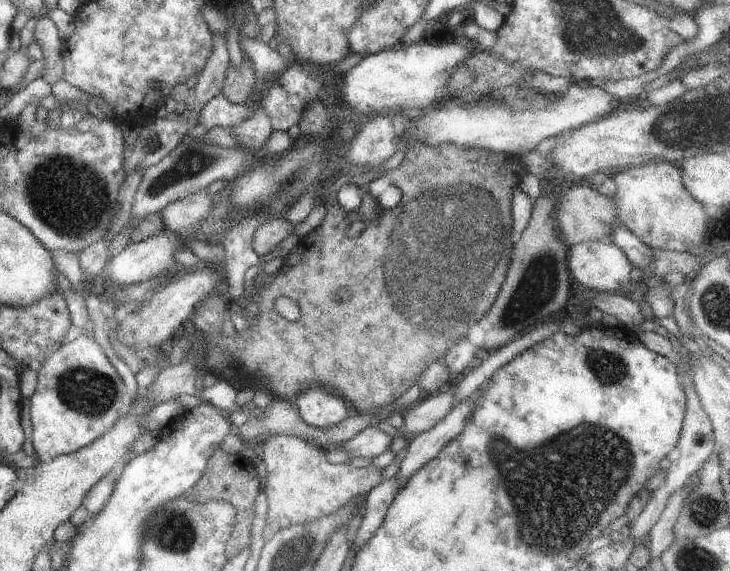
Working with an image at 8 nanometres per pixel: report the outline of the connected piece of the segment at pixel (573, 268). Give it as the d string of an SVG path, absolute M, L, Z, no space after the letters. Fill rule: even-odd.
M587 241L570 245L567 249L565 264L571 278L589 291L616 293L623 284L629 282L631 265L617 246L610 242Z

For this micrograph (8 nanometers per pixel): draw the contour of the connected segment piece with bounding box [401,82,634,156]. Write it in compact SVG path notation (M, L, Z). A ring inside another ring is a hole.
M570 82L569 88L559 96L557 100L551 99L543 108L520 110L509 112L505 108L490 107L482 109L477 106L466 106L458 101L451 100L439 106L435 112L427 112L415 120L411 120L401 132L401 147L407 151L413 144L427 144L427 146L439 146L443 142L451 142L453 146L465 146L465 148L485 148L491 152L508 152L509 155L518 156L531 152L540 142L557 133L591 124L599 120L601 116L613 112L617 108L634 103L632 100L619 99L617 96L605 92L601 87L581 88L579 84Z

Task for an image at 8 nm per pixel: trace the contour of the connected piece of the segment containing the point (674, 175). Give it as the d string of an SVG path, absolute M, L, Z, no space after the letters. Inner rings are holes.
M665 160L647 161L645 164L632 166L622 171L613 171L611 177L616 184L612 197L615 202L615 218L645 246L686 253L692 247L703 244L705 229L711 223L711 219L705 213L703 204L697 203L697 200L693 200L685 192L678 163L673 164Z

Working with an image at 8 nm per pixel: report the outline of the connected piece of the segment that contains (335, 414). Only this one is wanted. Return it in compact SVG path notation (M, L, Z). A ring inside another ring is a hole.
M309 388L307 392L297 394L292 405L302 422L313 428L329 428L347 416L343 400L325 394L321 388Z

